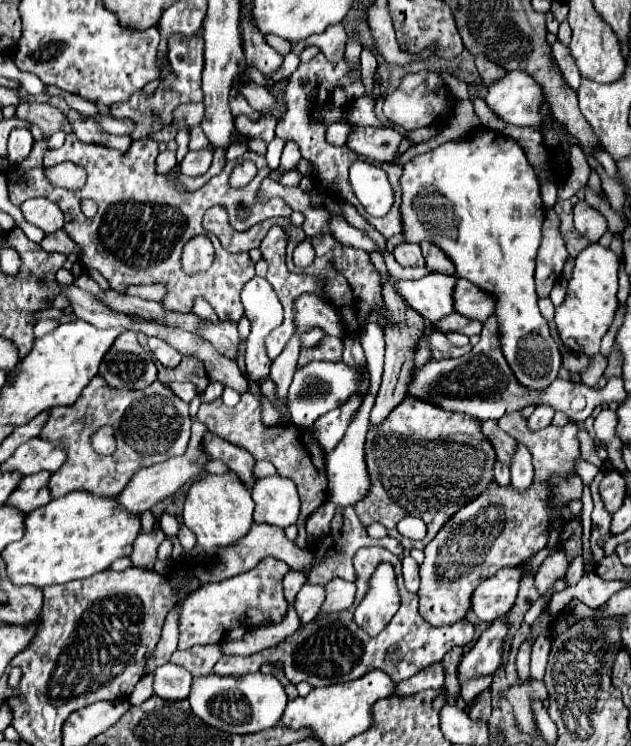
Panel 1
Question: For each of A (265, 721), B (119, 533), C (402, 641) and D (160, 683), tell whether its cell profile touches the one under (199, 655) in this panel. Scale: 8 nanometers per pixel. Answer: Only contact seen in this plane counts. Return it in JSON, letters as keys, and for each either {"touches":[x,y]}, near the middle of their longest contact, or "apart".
{"A":{"touches":[203,675]},"B":"apart","C":{"touches":[215,663]},"D":{"touches":[182,667]}}

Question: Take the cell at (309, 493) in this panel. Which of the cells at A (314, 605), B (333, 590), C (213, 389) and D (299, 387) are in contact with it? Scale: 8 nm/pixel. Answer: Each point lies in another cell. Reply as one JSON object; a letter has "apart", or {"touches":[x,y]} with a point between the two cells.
{"A":"apart","B":"apart","C":{"touches":[211,400]},"D":{"touches":[300,426]}}

